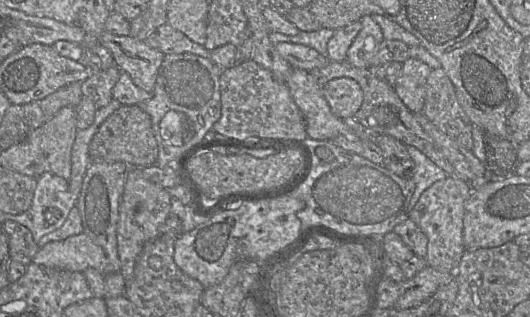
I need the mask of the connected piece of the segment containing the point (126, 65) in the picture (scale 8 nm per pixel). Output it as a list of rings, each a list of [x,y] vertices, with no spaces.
[[[104,31],[99,37],[99,44],[112,54],[115,65],[126,72],[139,88],[153,92],[158,70],[165,54],[150,47],[144,41],[131,36],[119,36]]]

